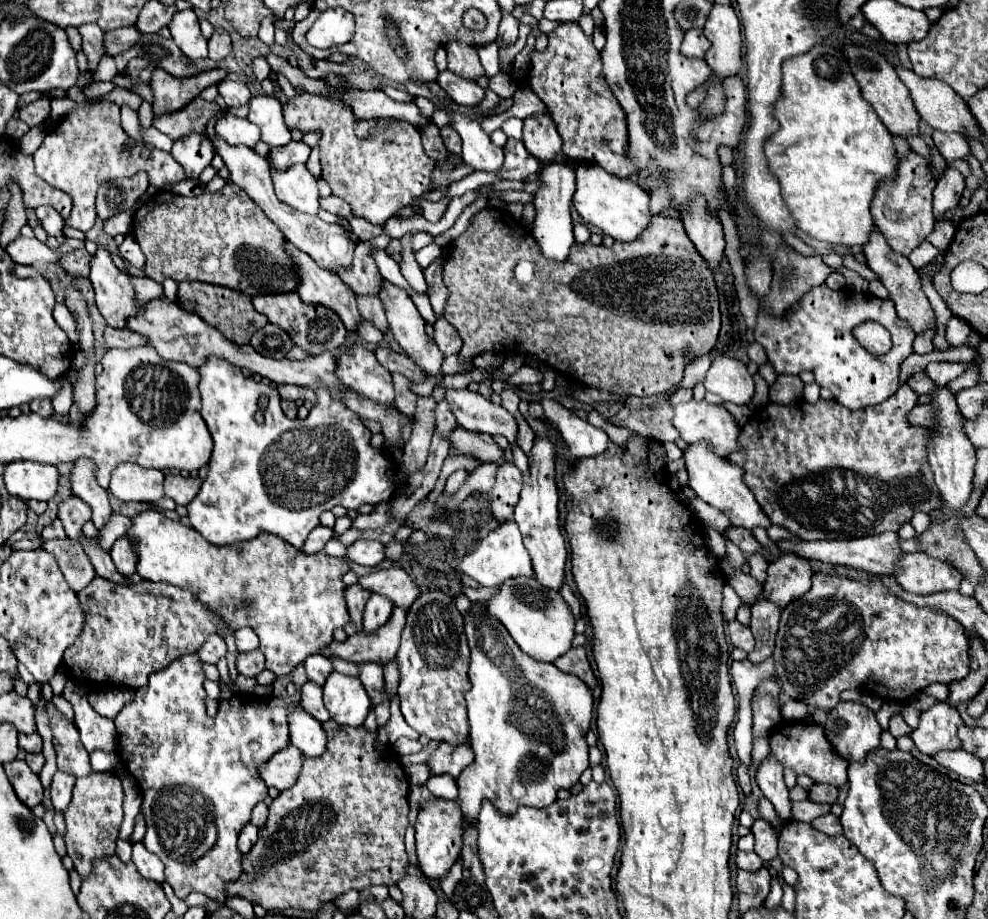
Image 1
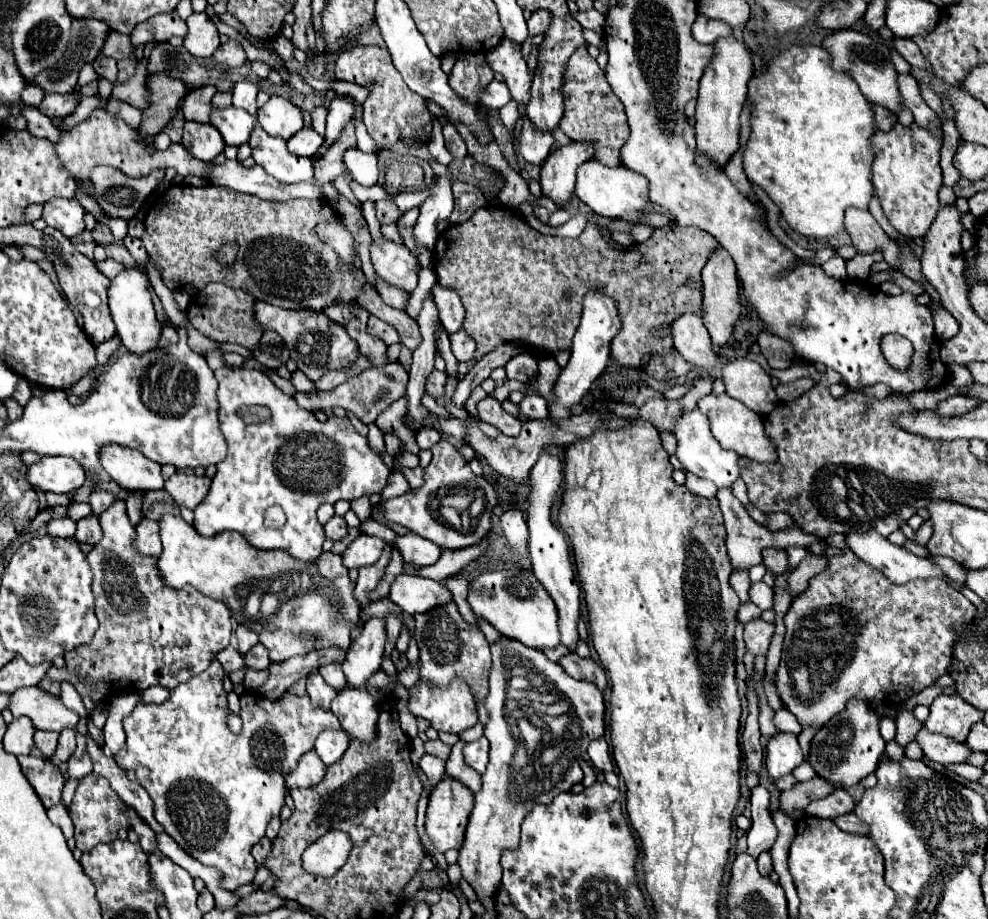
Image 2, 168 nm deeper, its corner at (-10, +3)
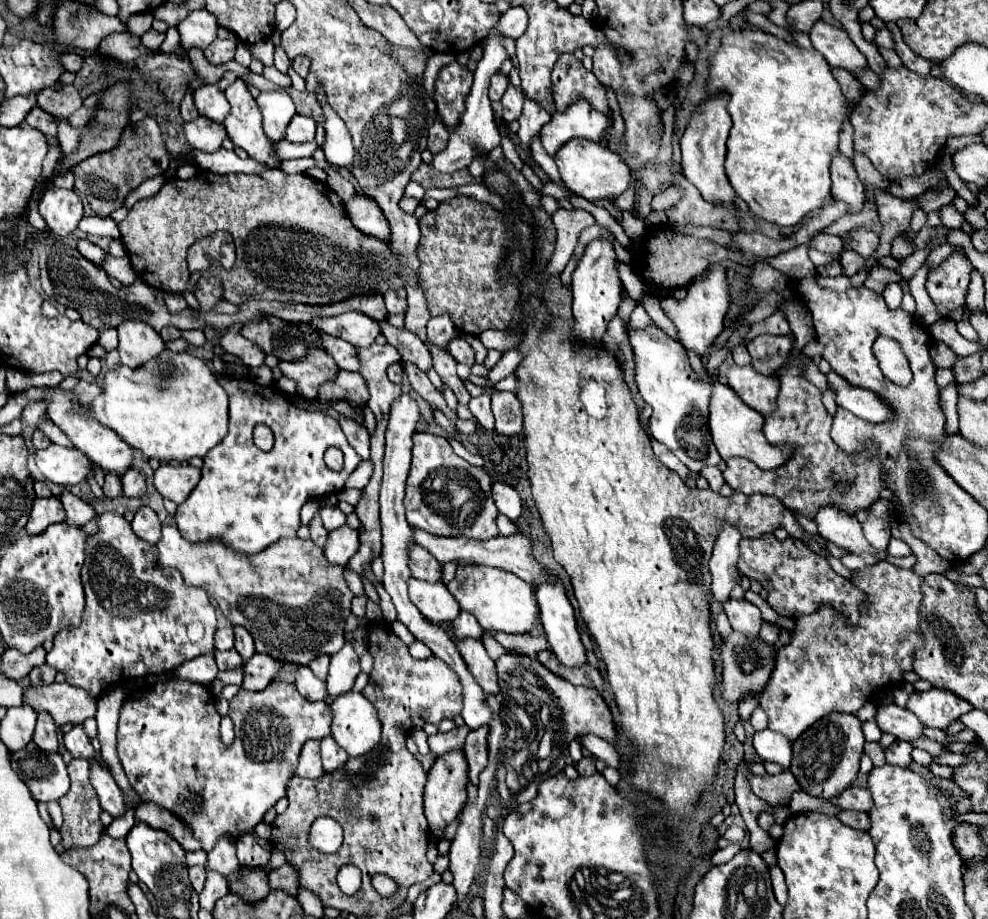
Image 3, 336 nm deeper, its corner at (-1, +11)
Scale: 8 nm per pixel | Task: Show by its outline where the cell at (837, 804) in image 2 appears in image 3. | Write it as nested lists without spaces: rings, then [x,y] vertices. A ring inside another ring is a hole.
[[[845,788],[839,796],[833,796],[829,800],[833,806],[841,808],[841,810],[863,810],[867,812],[871,808],[871,794],[867,788]]]

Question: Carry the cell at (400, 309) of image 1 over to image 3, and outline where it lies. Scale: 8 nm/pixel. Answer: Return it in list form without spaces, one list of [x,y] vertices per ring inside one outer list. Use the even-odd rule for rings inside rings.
[[[357,196],[353,202],[349,202],[345,206],[347,206],[347,214],[349,214],[353,226],[359,228],[359,232],[389,244],[391,228],[387,224],[387,218],[383,216],[383,212],[379,212],[379,206],[373,200]]]

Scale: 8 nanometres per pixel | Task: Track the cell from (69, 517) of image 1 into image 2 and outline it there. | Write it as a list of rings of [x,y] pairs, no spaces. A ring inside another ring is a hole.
[[[94,490],[90,496],[90,506],[94,514],[102,514],[112,502],[116,500],[116,496],[112,492],[102,492],[102,490]]]

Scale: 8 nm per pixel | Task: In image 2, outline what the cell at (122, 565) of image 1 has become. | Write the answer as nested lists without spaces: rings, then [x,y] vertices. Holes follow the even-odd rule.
[[[144,518],[136,526],[136,540],[134,540],[134,544],[136,544],[136,550],[140,554],[160,556],[162,544],[160,544],[160,528],[158,528],[158,522]]]

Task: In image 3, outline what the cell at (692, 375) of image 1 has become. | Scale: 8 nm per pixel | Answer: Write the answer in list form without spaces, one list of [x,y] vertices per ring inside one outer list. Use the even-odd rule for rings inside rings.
[[[711,264],[707,274],[699,280],[695,280],[689,288],[687,288],[687,296],[683,300],[673,300],[673,296],[661,296],[659,298],[661,308],[665,310],[665,314],[673,320],[673,324],[679,330],[679,338],[683,342],[685,348],[695,350],[699,356],[705,356],[709,346],[713,344],[713,340],[721,334],[723,330],[723,320],[725,314],[729,310],[729,286],[727,286],[727,274],[725,268],[721,264]]]

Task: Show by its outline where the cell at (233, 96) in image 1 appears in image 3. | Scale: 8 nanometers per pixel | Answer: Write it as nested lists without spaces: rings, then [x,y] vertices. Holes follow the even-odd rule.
[[[235,80],[225,90],[225,96],[231,104],[231,114],[225,120],[231,142],[243,148],[255,162],[267,168],[279,168],[283,160],[275,154],[275,142],[263,132],[261,112],[255,104],[255,98],[249,94],[245,80]]]

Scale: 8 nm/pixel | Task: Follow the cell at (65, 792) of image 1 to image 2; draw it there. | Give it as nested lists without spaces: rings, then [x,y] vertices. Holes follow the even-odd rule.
[[[78,734],[76,742],[78,742],[78,746],[76,746],[74,754],[68,760],[68,776],[74,776],[74,778],[80,780],[82,776],[92,772],[92,760],[90,760],[90,756],[86,752],[86,736]]]

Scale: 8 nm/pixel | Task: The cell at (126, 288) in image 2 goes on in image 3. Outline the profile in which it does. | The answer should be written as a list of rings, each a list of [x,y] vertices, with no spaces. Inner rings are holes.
[[[125,320],[117,326],[117,332],[121,364],[129,368],[141,366],[165,348],[165,342],[159,342],[159,334],[143,320]]]

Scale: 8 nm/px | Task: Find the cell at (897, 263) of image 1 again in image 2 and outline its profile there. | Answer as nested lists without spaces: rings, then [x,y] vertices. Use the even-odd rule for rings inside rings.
[[[846,208],[846,210],[848,212],[844,218],[844,228],[846,228],[856,252],[882,250],[884,260],[892,268],[898,268],[898,262],[900,262],[898,244],[886,236],[886,232],[872,218],[872,214],[868,210],[860,210],[860,208]]]

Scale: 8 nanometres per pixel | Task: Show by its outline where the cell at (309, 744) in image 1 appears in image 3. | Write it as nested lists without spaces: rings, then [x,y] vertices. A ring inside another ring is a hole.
[[[327,736],[321,740],[321,760],[323,760],[323,768],[325,772],[333,772],[337,768],[341,768],[347,762],[347,752],[343,748],[339,748],[339,744],[333,740],[333,736]]]

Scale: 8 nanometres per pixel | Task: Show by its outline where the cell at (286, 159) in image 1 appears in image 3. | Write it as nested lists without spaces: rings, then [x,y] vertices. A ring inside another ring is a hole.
[[[295,114],[287,126],[287,136],[285,140],[289,142],[311,142],[315,138],[315,120]]]

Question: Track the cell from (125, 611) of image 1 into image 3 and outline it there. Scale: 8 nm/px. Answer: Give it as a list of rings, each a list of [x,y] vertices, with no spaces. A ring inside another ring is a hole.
[[[103,512],[99,518],[97,518],[97,532],[91,534],[85,542],[85,552],[87,552],[87,558],[85,558],[85,564],[81,568],[81,582],[83,582],[83,588],[85,588],[85,610],[83,610],[83,620],[77,628],[73,630],[63,630],[59,632],[59,636],[55,638],[55,644],[53,644],[53,650],[47,654],[47,664],[57,668],[59,672],[63,672],[67,676],[67,682],[71,686],[77,686],[77,688],[83,688],[91,698],[98,700],[98,698],[122,684],[124,678],[145,678],[149,674],[155,674],[155,676],[161,676],[169,670],[175,670],[177,666],[181,666],[183,662],[187,660],[193,660],[195,656],[203,656],[207,652],[215,652],[215,630],[217,630],[217,618],[215,618],[215,608],[211,606],[209,602],[209,596],[203,588],[195,588],[195,586],[187,586],[183,580],[181,580],[181,574],[177,570],[165,570],[165,568],[159,568],[157,564],[157,548],[147,544],[145,540],[139,540],[133,530],[131,530],[131,524],[117,512]]]

